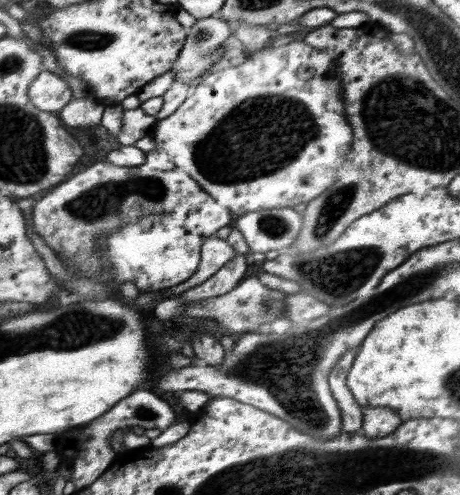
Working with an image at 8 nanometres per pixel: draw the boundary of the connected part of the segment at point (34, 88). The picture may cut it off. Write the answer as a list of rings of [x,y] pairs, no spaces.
[[[40,71],[28,87],[28,96],[38,110],[56,112],[64,108],[73,99],[68,82],[56,73]]]

